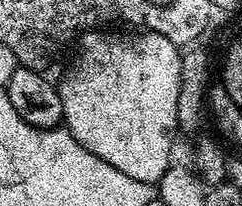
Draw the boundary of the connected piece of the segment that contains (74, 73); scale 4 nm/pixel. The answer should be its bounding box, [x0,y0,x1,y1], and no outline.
[59,31,182,185]

